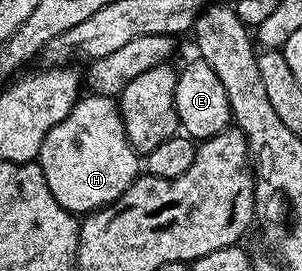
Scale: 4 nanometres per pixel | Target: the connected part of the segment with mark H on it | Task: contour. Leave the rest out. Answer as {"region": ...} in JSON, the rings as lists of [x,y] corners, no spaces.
{"region":[[[98,94],[78,97],[77,103],[71,108],[69,115],[63,120],[59,120],[59,124],[55,124],[55,128],[51,128],[51,132],[47,132],[41,145],[39,165],[43,176],[47,176],[47,188],[51,188],[51,196],[55,196],[55,200],[59,200],[59,204],[63,204],[63,208],[67,208],[75,216],[84,216],[93,213],[94,210],[102,210],[104,206],[110,206],[116,198],[123,196],[123,192],[127,192],[129,185],[139,176],[139,155],[127,140],[127,132],[123,128],[123,120],[121,119],[120,105],[114,99],[104,98]]]}

